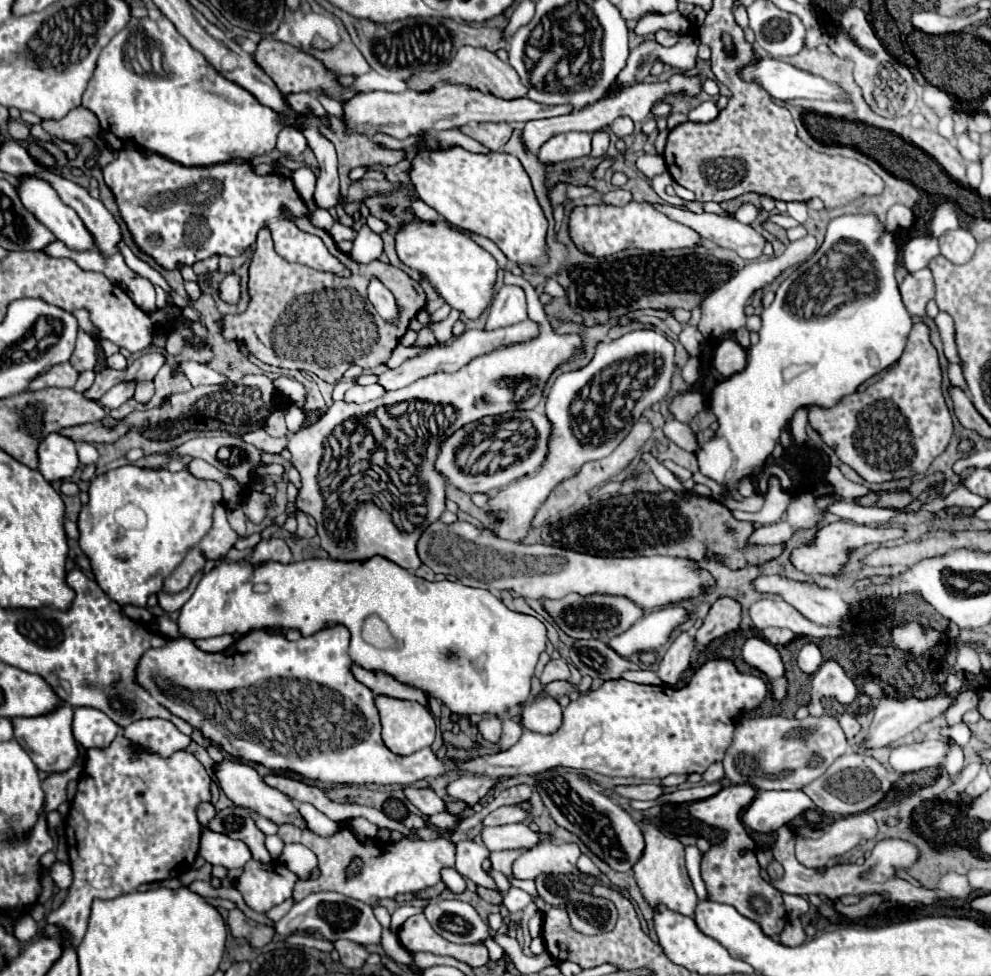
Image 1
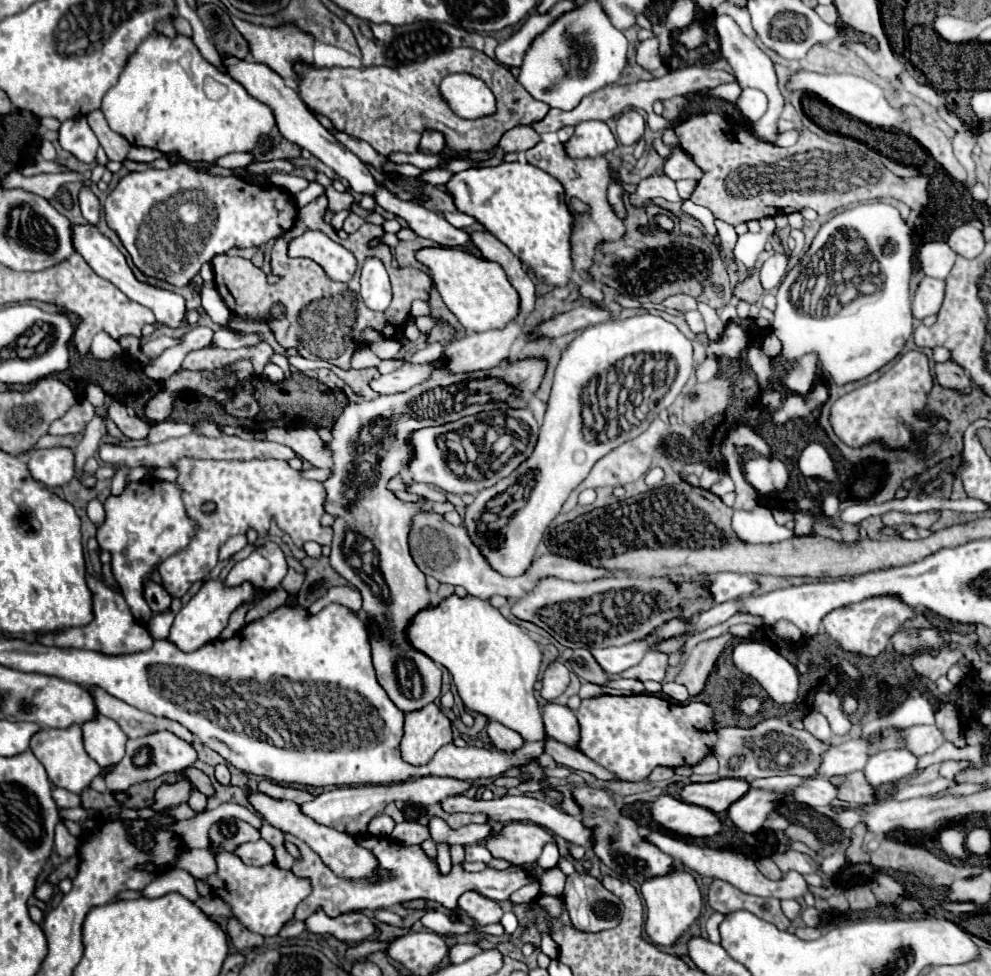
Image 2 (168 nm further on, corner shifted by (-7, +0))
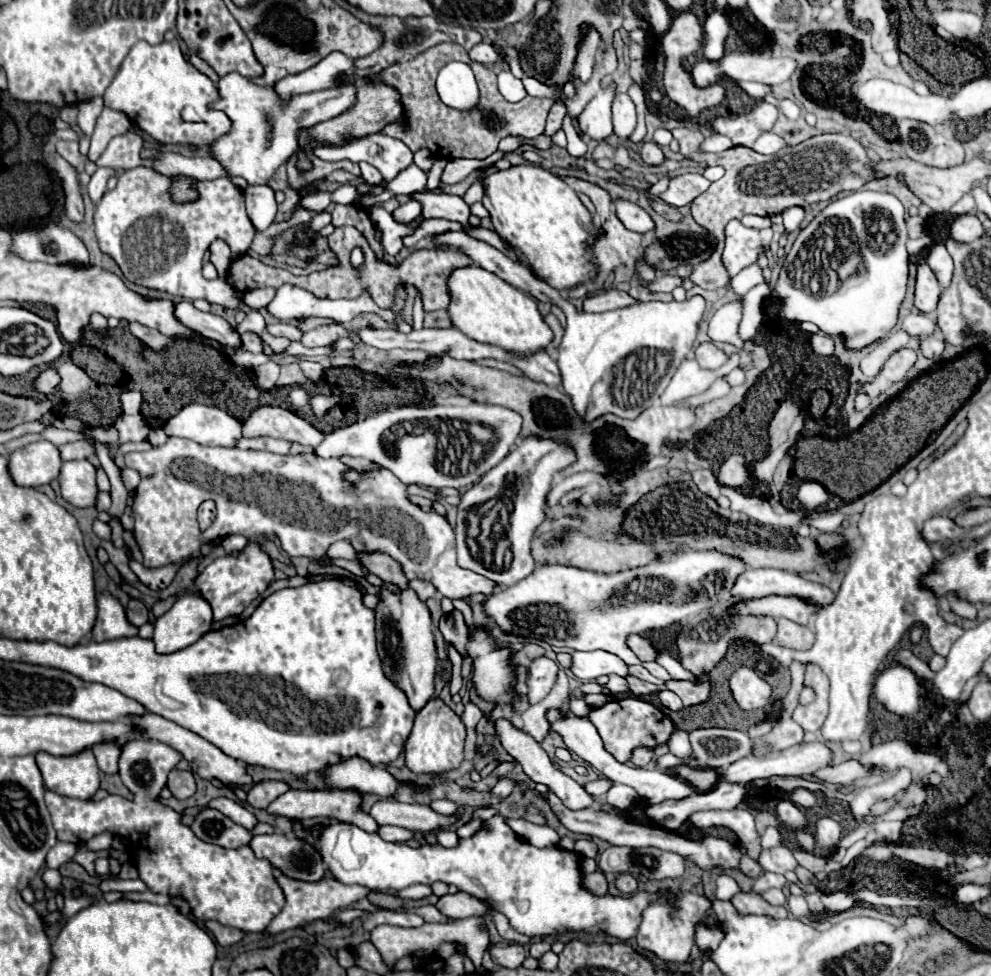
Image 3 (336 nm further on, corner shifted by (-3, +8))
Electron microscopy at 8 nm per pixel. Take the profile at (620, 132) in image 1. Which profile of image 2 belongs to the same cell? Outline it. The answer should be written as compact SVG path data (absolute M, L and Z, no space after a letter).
M634 109L624 111L616 119L616 137L622 145L634 145L644 135L644 129L646 129L646 121Z

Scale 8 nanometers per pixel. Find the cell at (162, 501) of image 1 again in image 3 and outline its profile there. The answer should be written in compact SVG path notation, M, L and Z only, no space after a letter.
M130 599L130 601L128 601L126 615L128 615L130 623L134 623L134 625L138 625L138 627L148 621L148 609L146 609L144 603L138 601L138 599Z

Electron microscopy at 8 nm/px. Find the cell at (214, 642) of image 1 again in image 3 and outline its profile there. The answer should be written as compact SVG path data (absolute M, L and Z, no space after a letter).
M250 541L238 555L224 555L214 559L196 579L194 587L206 597L212 605L214 621L222 621L226 617L238 617L266 587L274 581L274 567L270 555L260 547L260 543Z

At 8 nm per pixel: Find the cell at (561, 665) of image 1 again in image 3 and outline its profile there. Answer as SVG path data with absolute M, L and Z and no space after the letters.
M538 657L530 665L530 675L528 675L528 699L530 703L542 701L550 689L556 683L558 675L558 663L548 659L548 657Z

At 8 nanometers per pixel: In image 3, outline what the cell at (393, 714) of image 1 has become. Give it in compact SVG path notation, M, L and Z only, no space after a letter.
M430 699L414 717L414 727L404 747L406 767L414 773L446 773L456 769L464 761L464 737L466 727L460 717L440 699Z

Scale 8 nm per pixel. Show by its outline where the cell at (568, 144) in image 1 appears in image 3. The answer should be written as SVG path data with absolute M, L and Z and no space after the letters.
M610 83L578 115L578 127L586 137L594 141L606 141L612 135L610 105L612 105L614 93L616 93L616 87L614 83Z

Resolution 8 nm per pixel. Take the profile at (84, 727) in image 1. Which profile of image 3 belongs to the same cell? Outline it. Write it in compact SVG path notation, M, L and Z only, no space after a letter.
M104 741L104 743L96 743L92 747L94 757L98 767L104 773L116 773L118 771L118 757L120 757L120 747L114 741Z

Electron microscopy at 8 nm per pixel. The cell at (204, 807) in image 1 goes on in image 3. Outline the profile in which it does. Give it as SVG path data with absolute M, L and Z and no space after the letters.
M174 769L168 775L168 789L176 799L188 799L196 793L196 781L192 771L178 771Z

